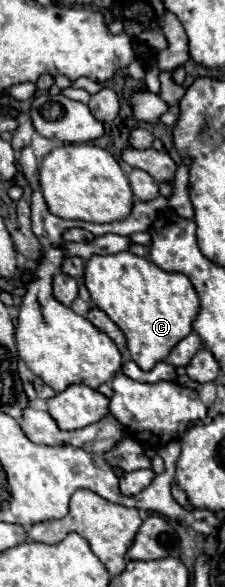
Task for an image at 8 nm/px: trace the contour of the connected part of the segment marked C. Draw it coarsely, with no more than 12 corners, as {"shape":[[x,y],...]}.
{"shape":[[96,254],[84,284],[152,370],[192,332],[200,298],[180,272]]}

